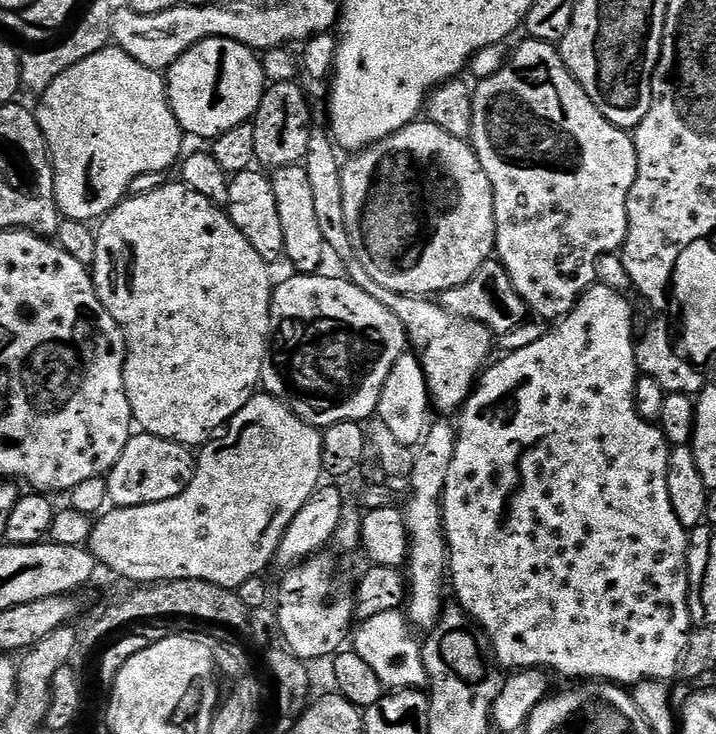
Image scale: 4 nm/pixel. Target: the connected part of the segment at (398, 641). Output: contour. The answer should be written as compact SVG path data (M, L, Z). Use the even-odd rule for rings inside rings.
M400 610L386 614L374 614L374 618L359 621L358 627L355 629L354 650L367 662L370 670L374 670L374 674L378 674L385 689L423 689L428 683L422 644L419 639L415 640L412 637L412 632L414 633L413 625L407 615Z

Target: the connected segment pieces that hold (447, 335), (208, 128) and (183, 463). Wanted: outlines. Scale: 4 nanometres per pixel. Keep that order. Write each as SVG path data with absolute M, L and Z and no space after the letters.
M376 288L374 295L402 322L408 331L411 347L420 358L426 378L428 398L433 409L440 414L452 414L463 409L472 389L476 387L492 352L494 334L486 326L473 320L450 314L438 302L418 296L399 296L385 288Z
M206 38L190 46L190 50L186 50L186 54L179 56L166 70L168 101L174 110L174 118L178 118L181 132L189 137L201 136L205 142L211 142L226 134L226 130L249 123L256 115L266 87L260 61L261 57L253 49L226 38Z
M137 431L126 442L122 458L118 458L118 462L114 462L112 469L106 473L108 500L117 508L166 502L170 498L178 498L178 494L182 494L186 486L190 486L190 478L195 473L193 453L183 444Z

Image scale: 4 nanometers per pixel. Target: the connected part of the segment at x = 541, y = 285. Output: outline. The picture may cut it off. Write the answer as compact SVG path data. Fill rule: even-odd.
M524 38L516 49L507 53L500 69L490 78L479 81L472 94L472 134L470 137L472 148L476 152L478 162L482 162L482 170L486 170L486 178L490 178L490 186L494 190L494 222L496 223L495 259L500 261L510 274L510 282L514 282L514 290L526 302L529 313L533 317L541 316L548 322L556 322L568 315L568 311L575 306L580 296L597 283L596 260L603 258L607 252L619 253L624 246L624 239L628 233L628 215L626 202L630 194L630 186L634 186L634 178L638 178L638 154L636 141L625 129L614 126L590 102L586 90L568 72L564 60L560 56L557 45L547 44L541 40Z

